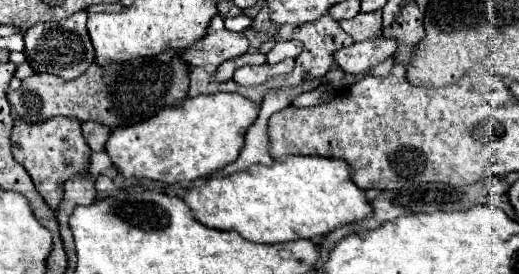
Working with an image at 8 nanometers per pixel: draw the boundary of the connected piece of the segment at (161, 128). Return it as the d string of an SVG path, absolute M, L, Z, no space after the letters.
M216 92L216 94L200 94L196 98L186 96L178 106L166 106L164 110L160 110L158 114L154 114L144 122L132 126L120 126L118 130L114 128L104 144L104 150L124 178L150 178L166 184L192 182L210 176L214 170L220 170L238 158L244 146L246 130L250 124L254 124L258 110L260 108L254 102L246 102L246 98L240 94Z

